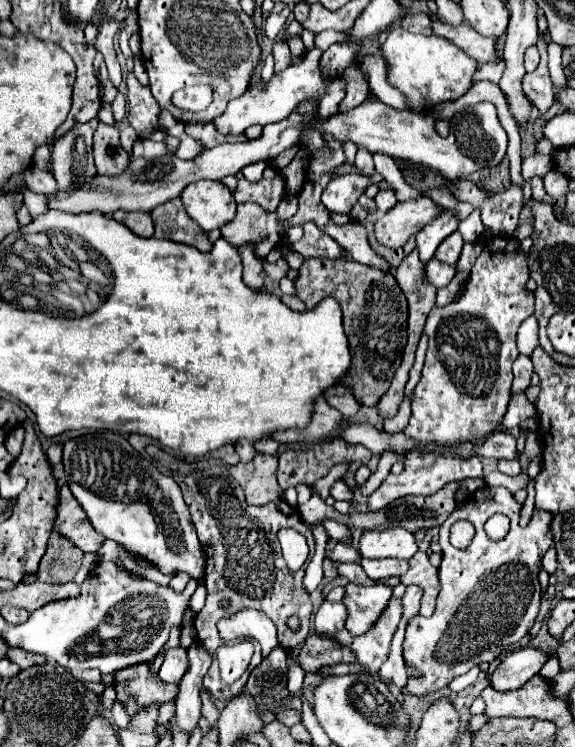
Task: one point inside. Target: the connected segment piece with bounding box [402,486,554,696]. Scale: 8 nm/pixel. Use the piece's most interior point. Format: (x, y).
(489, 597)

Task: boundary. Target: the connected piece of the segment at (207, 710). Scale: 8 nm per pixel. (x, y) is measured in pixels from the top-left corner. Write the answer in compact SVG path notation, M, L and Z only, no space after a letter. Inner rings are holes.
M204 687L200 690L200 698L202 702L202 716L207 719L211 728L218 729L217 721L220 716L220 711L211 702L210 695L205 691Z

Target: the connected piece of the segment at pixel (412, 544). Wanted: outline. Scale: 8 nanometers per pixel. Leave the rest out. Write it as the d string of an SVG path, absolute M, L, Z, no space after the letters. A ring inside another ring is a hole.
M384 530L380 534L362 534L358 542L364 558L404 558L410 560L418 552L414 534L408 530Z

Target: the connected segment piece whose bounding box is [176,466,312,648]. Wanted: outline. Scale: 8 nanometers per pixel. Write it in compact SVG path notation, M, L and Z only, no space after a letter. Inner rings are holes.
M208 466L176 480L182 488L182 496L190 508L192 522L208 558L204 576L204 584L208 588L206 606L196 614L194 622L198 630L198 642L202 646L220 646L224 642L216 626L222 620L222 608L218 602L228 598L232 604L226 614L236 614L244 608L262 610L278 626L278 640L282 648L296 648L302 644L308 638L308 624L312 614L310 596L302 586L304 568L300 568L298 574L290 574L286 570L276 538L276 532L286 526L308 534L308 528L302 526L298 512L284 500L274 500L264 506L248 506L242 488L236 484L230 472L220 466ZM292 616L300 620L298 630L290 630L288 626L288 618Z

